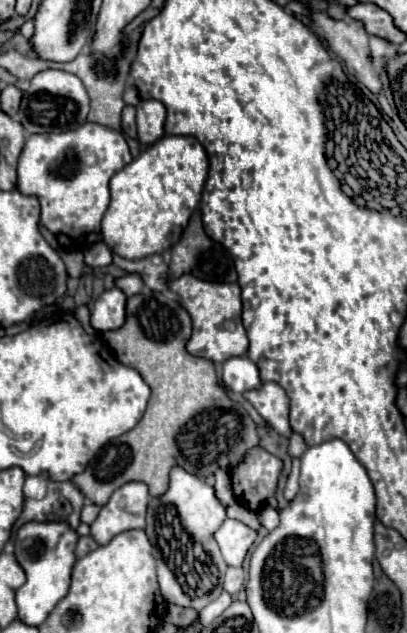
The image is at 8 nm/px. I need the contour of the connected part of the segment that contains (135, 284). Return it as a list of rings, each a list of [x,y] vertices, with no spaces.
[[[130,274],[116,278],[116,280],[114,280],[114,286],[120,288],[126,296],[134,296],[134,294],[138,294],[138,292],[144,288],[142,280],[140,280],[138,276],[130,276]]]

